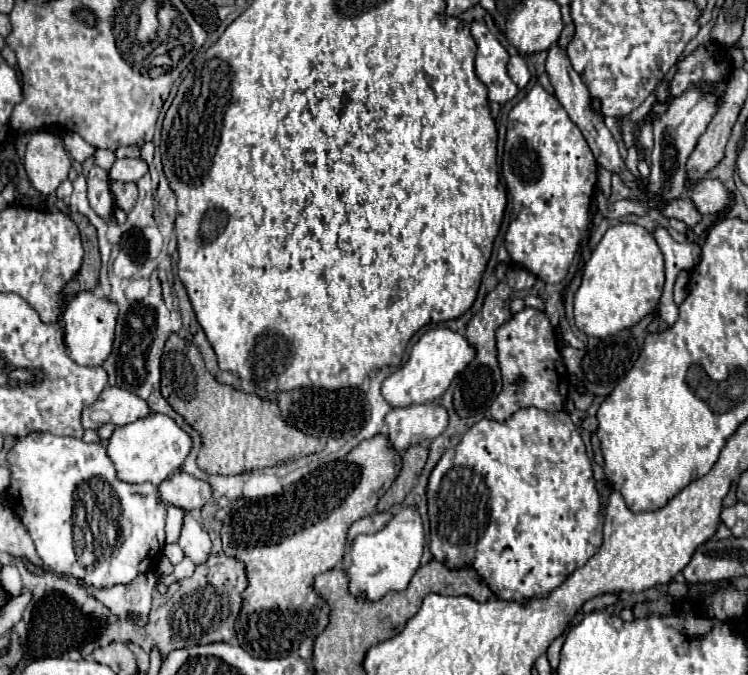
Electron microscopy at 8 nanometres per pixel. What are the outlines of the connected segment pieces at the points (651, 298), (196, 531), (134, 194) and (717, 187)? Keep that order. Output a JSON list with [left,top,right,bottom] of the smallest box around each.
[[574,222,664,338],[178,514,212,566],[110,182,138,212],[692,180,728,214]]

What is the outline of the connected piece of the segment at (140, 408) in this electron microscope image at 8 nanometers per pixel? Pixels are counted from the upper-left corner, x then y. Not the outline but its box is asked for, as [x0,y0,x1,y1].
[82,386,150,430]

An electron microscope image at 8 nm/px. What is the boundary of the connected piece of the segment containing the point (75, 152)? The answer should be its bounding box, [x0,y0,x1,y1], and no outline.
[64,134,94,162]

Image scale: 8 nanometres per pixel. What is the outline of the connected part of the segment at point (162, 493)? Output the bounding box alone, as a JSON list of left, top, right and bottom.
[158,472,212,512]

